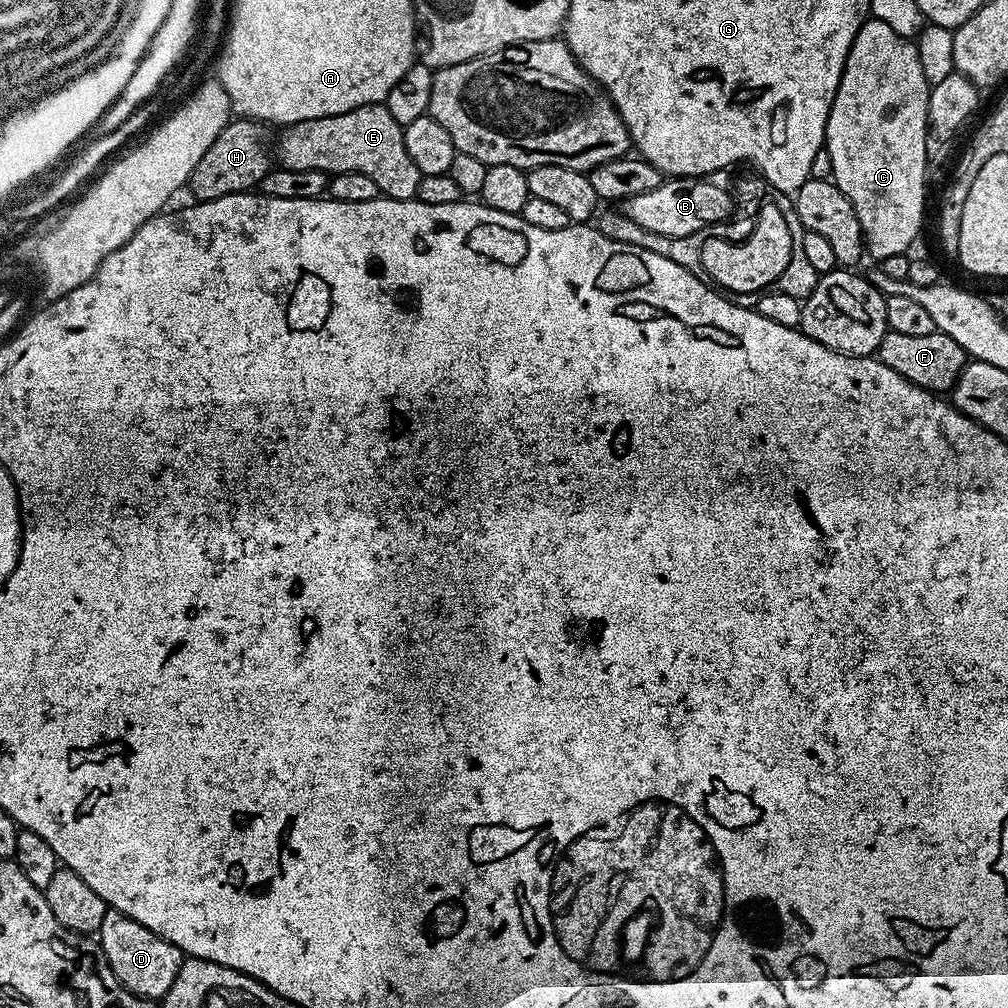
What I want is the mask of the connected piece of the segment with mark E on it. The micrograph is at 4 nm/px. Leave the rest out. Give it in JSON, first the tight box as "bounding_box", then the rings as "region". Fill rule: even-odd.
{"bounding_box":[279,103,420,200],"region":[[[383,103],[367,104],[346,114],[303,120],[283,129],[279,167],[298,170],[361,172],[379,186],[390,200],[410,200],[420,191],[420,171],[406,154],[404,130]]]}

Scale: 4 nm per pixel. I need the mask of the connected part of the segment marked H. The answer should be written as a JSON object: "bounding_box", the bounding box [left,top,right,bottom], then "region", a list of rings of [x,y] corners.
{"bounding_box":[187,118,270,201],"region":[[[233,118],[228,125],[214,138],[214,146],[202,154],[202,162],[194,166],[192,177],[188,179],[187,187],[197,201],[217,200],[223,196],[233,196],[239,192],[247,192],[263,185],[264,177],[270,171],[268,165],[268,148],[264,145],[263,123],[247,118]]]}

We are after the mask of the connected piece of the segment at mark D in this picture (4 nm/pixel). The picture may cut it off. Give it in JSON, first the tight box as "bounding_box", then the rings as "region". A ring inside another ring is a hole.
{"bounding_box":[102,910,185,1002],"region":[[[109,910],[104,919],[102,929],[102,947],[106,954],[106,962],[112,964],[118,982],[124,985],[143,1000],[159,1002],[164,999],[166,990],[178,978],[177,970],[184,965],[185,955],[166,938],[154,934],[154,930],[146,930],[142,922],[134,922],[126,914]]]}

